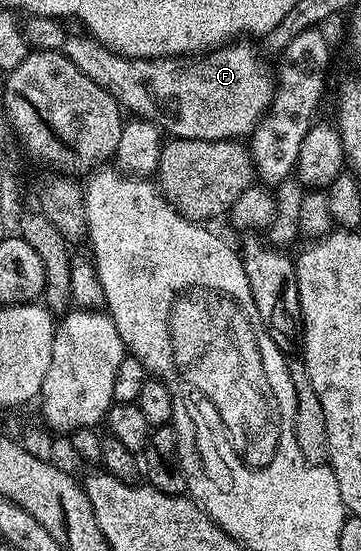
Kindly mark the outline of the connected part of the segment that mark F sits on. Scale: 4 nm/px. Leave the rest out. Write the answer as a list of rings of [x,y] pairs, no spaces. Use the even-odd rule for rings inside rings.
[[[30,16],[25,19],[24,31],[26,40],[33,49],[36,50],[60,50],[67,58],[76,63],[84,72],[84,76],[88,76],[88,80],[96,80],[96,84],[100,84],[102,88],[108,91],[111,96],[118,101],[119,106],[123,111],[132,113],[131,115],[139,116],[141,119],[149,119],[151,122],[160,127],[167,135],[175,138],[187,138],[188,140],[224,140],[229,138],[231,140],[242,140],[247,137],[257,126],[258,122],[266,111],[270,109],[270,102],[274,99],[274,92],[276,89],[276,74],[270,66],[253,50],[250,46],[245,46],[242,40],[234,40],[225,46],[219,46],[217,50],[211,50],[203,53],[201,56],[183,56],[180,58],[126,58],[123,54],[117,54],[109,50],[102,42],[96,41],[94,38],[82,34],[69,34],[65,30],[63,23],[57,18],[39,18],[37,16]]]

